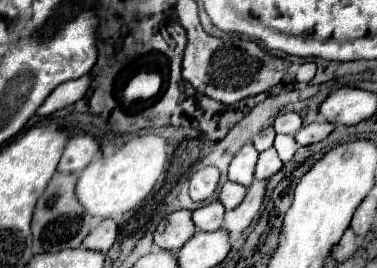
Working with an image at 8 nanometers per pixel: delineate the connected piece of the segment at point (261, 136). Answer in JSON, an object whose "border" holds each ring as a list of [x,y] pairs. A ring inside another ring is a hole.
{"border":[[[269,125],[267,129],[263,129],[261,133],[257,133],[257,135],[255,135],[253,145],[255,145],[255,149],[257,149],[257,151],[265,151],[265,149],[273,147],[273,139],[275,139],[275,131],[273,131],[273,127]]]}

